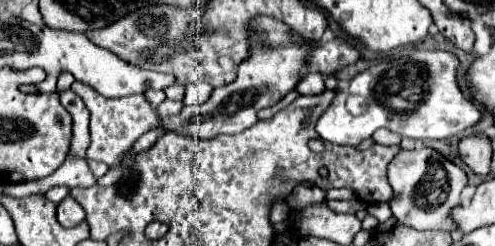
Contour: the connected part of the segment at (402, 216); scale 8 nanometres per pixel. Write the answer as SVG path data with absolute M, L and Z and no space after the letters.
M418 146L416 150L400 150L394 160L388 164L388 182L394 190L390 210L394 218L416 230L456 230L456 224L448 218L450 210L460 204L460 192L466 186L468 178L462 168L454 166L434 148Z

